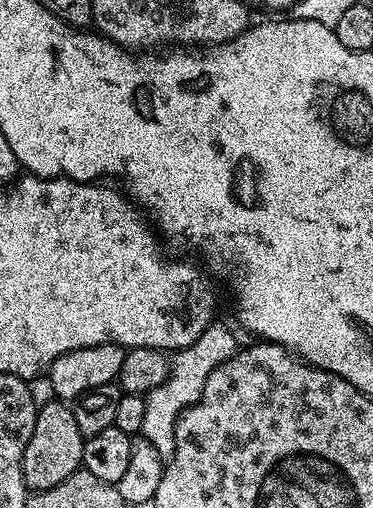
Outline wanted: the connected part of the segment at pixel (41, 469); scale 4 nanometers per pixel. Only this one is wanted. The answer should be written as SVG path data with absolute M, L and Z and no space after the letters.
M49 400L42 402L36 416L36 428L32 428L32 440L24 448L22 471L27 487L31 491L56 488L60 480L68 480L82 464L82 443L84 441L80 427L76 425L73 409L65 401Z

